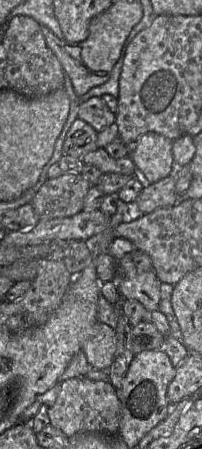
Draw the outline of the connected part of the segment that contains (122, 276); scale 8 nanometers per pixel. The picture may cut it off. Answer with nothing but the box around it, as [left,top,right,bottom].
[115,254,160,311]

